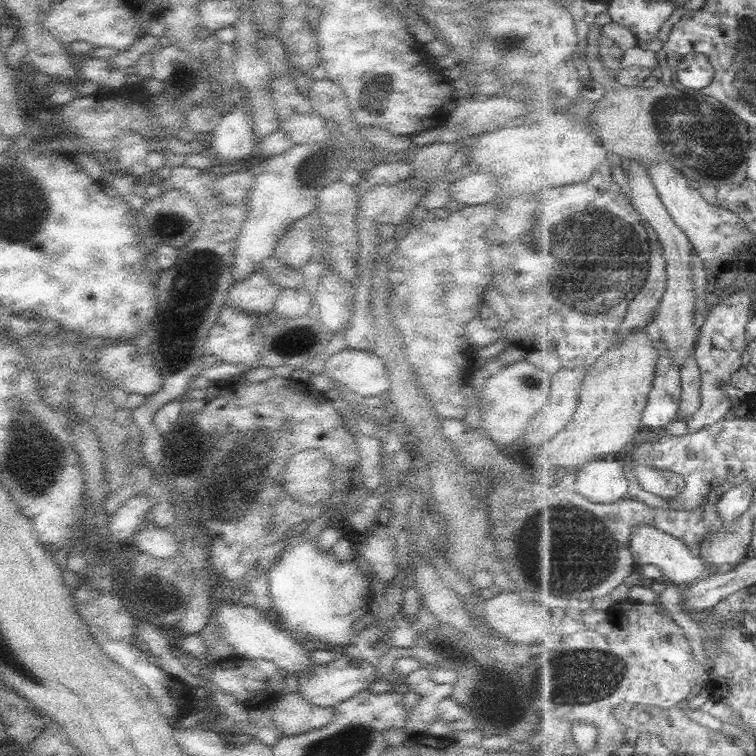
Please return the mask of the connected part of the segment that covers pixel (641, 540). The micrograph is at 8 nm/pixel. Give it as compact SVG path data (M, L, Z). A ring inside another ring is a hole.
M653 525L638 527L634 531L631 541L634 554L640 566L643 564L655 564L666 577L670 578L671 583L678 586L689 588L715 574L715 570L711 570L710 564L702 558L700 547L692 548L681 537L675 537L670 533L662 532L662 529L656 528Z

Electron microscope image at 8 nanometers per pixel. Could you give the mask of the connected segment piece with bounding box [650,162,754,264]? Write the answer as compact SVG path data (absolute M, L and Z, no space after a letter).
M662 162L650 167L653 181L656 183L660 197L673 219L687 232L693 246L697 248L704 260L720 258L725 262L732 260L732 256L742 256L744 248L754 240L754 233L750 234L749 223L732 209L726 209L718 204L706 200L699 189L693 188L690 178L674 164Z

